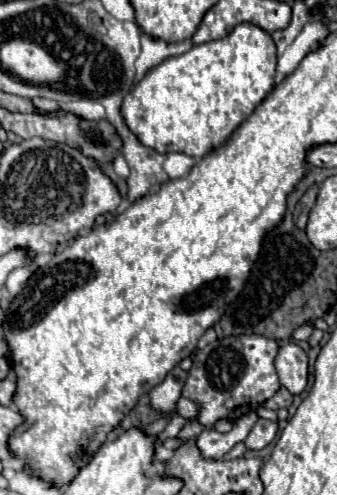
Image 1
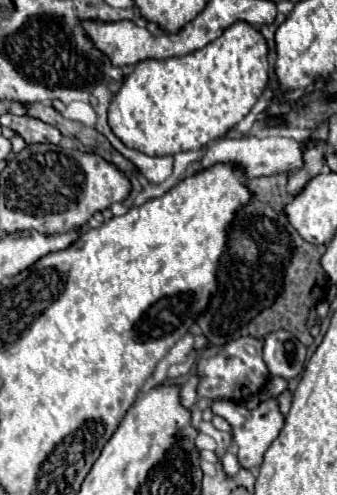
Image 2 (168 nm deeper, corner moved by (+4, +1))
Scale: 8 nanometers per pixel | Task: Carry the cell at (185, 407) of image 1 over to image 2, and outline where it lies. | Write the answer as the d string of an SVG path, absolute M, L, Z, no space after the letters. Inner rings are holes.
M264 399L256 409L246 409L246 407L240 407L232 401L216 401L212 405L212 411L216 415L222 415L230 425L232 425L232 433L234 433L234 443L238 445L238 451L236 451L236 457L240 461L240 465L248 471L256 471L262 463L262 457L264 457L264 451L270 447L272 439L276 439L276 435L280 435L282 427L284 427L284 415L280 413L278 409L278 401L276 399Z

